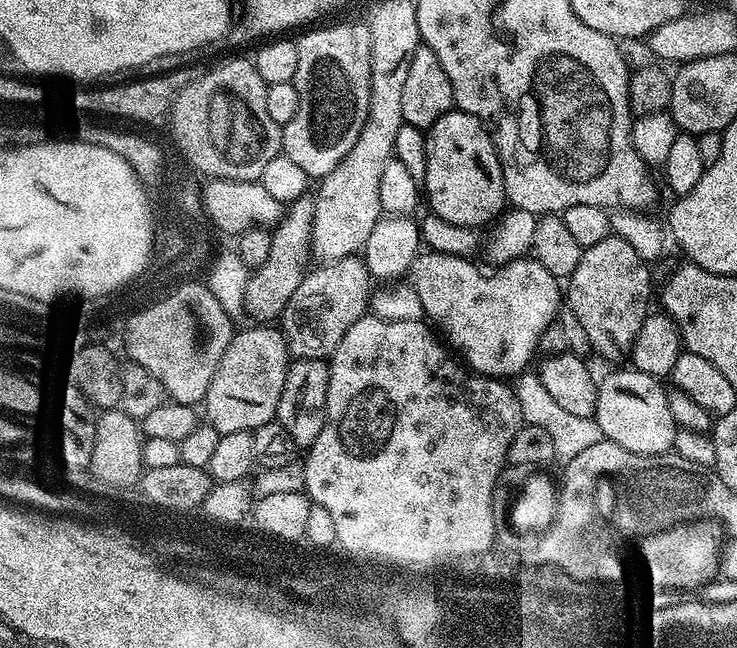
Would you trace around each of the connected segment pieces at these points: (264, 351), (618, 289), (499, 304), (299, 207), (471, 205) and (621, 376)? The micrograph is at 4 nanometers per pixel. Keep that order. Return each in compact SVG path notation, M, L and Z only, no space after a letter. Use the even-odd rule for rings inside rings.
M251 326L245 332L237 332L237 340L232 344L231 351L226 352L226 358L217 366L212 375L210 386L206 390L202 401L202 412L206 415L207 423L214 426L221 436L235 432L256 431L258 426L271 424L276 420L279 398L282 395L283 383L290 363L288 344L284 341L284 333L276 326Z
M609 234L606 238L602 238L602 242L596 243L595 246L590 246L589 248L583 249L580 253L580 261L578 266L574 270L574 274L567 277L566 280L566 304L574 310L574 314L578 318L578 322L582 322L582 330L586 330L586 338L590 338L592 343L592 352L598 354L601 352L602 355L608 358L616 358L622 352L624 354L629 353L632 348L632 343L638 338L638 330L642 330L644 321L648 319L650 315L650 309L648 309L648 299L652 296L652 268L650 264L644 261L638 256L638 253L632 246L630 242L623 240L622 237L615 234Z
M421 251L414 258L410 269L410 287L418 294L418 302L422 302L425 317L439 329L443 339L455 349L459 359L473 373L493 378L515 378L531 365L528 363L531 362L532 355L537 355L542 330L546 330L546 326L557 319L562 307L561 281L534 258L512 260L497 267L494 270L497 272L492 272L489 276L479 272L472 262L471 259L449 252Z
M308 194L289 203L284 215L271 229L272 241L266 262L262 262L259 268L251 273L248 304L267 322L275 321L275 316L277 319L283 313L290 298L294 298L294 290L298 290L298 286L302 286L304 277L309 271L308 255L314 250L315 210L316 201Z
M453 110L442 114L426 135L426 178L422 192L426 204L432 207L431 215L473 230L480 230L492 219L495 221L506 208L504 175L492 135L484 129L484 123L470 114Z
M627 370L612 372L599 381L596 389L596 415L604 439L613 440L618 446L643 456L663 456L673 451L676 443L677 426L670 418L669 393L657 377Z

